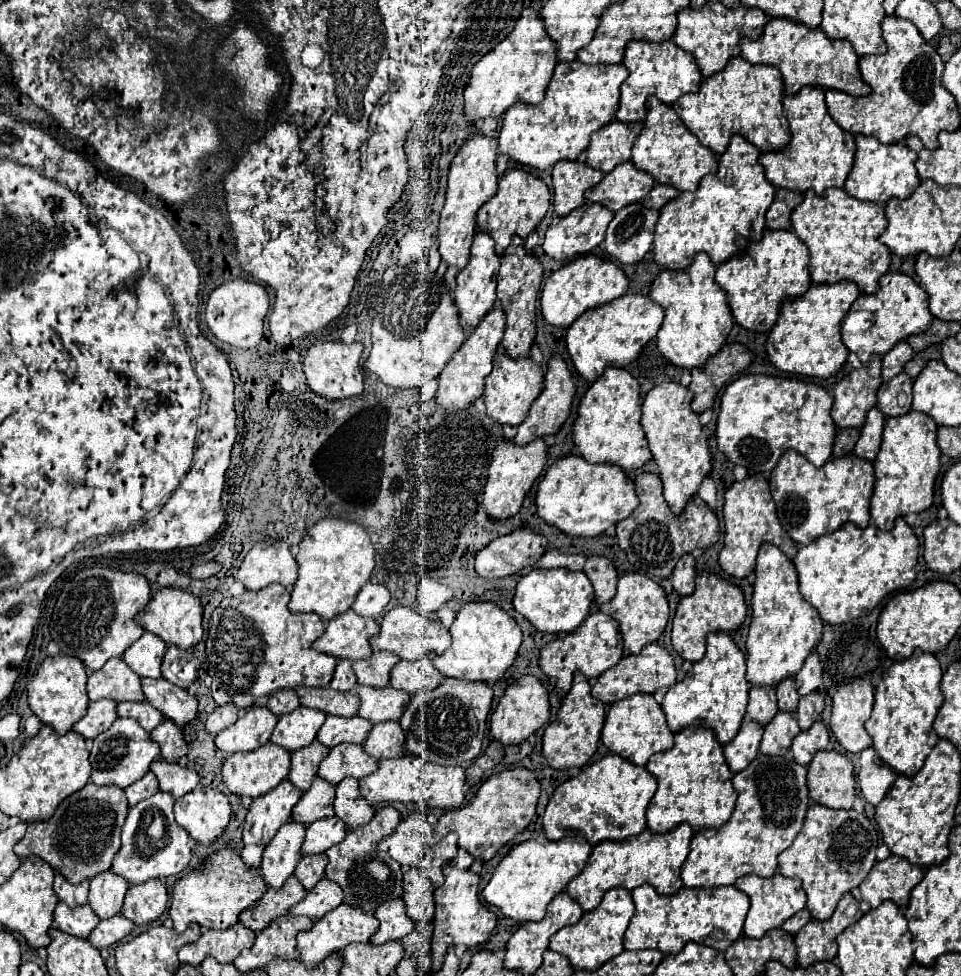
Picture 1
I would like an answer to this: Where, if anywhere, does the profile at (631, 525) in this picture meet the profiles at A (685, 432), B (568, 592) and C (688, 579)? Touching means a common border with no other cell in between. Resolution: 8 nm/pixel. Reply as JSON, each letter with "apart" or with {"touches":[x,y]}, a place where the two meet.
{"A":{"touches":[667,501]},"B":"apart","C":{"touches":[676,562]}}

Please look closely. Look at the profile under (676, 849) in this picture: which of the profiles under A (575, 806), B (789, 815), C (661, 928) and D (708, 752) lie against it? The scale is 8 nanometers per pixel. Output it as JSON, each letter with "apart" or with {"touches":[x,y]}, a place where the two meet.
{"A":{"touches":[619,839]},"B":{"touches":[685,860]},"C":{"touches":[656,890]},"D":{"touches":[672,828]}}

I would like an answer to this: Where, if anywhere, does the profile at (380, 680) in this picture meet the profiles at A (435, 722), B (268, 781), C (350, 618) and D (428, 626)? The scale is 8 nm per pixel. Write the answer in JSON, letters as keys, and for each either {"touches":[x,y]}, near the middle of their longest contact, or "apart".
{"A":"apart","B":"apart","C":{"touches":[364,658]},"D":{"touches":[388,651]}}

